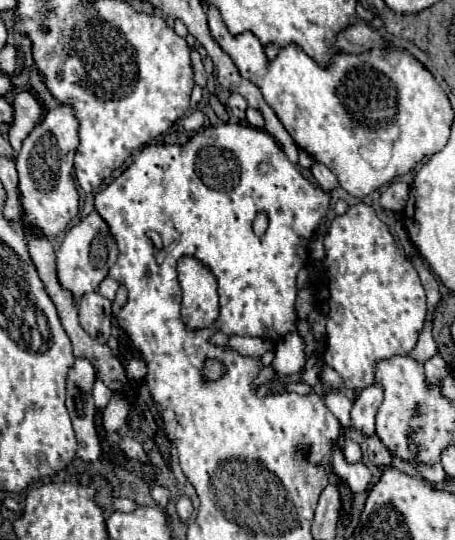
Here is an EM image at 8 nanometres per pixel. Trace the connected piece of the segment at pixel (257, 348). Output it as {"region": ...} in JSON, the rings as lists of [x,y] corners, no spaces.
{"region":[[[231,336],[229,338],[229,348],[237,350],[243,356],[263,356],[265,352],[273,350],[275,344],[271,340],[263,340],[263,338],[249,338],[249,336]]]}

